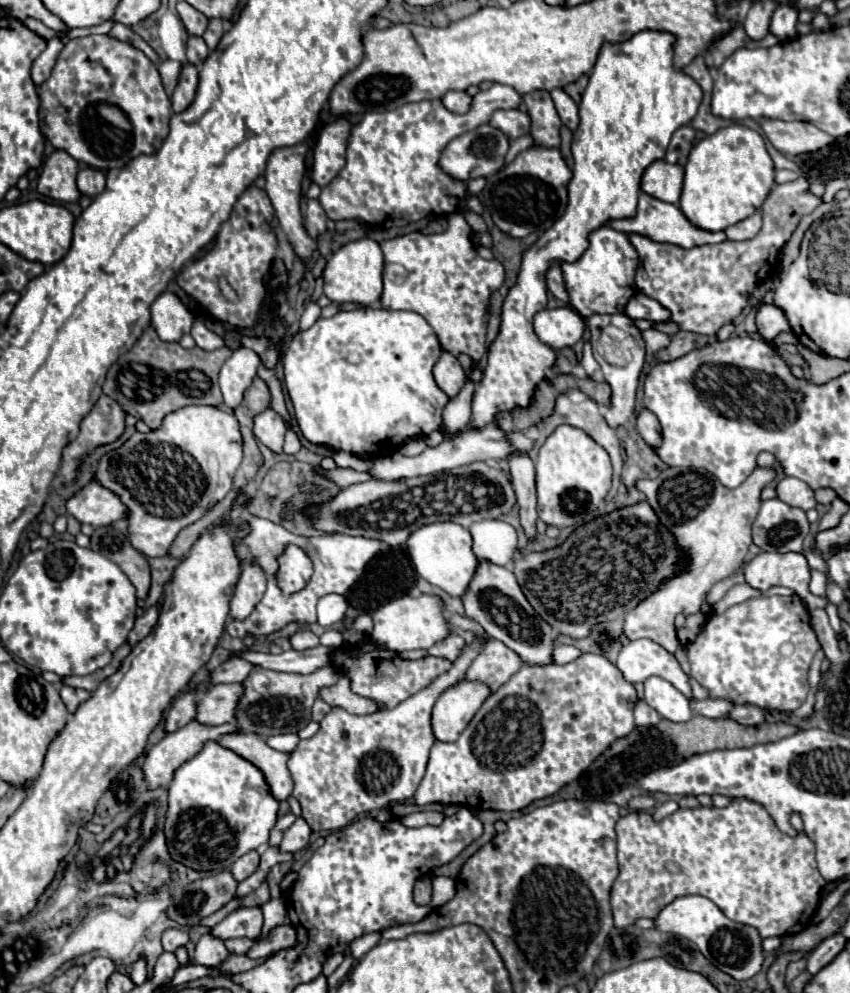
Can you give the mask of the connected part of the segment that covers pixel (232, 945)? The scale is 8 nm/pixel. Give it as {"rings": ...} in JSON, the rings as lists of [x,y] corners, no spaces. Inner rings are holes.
{"rings":[[[242,937],[242,939],[230,939],[230,941],[226,941],[224,945],[228,947],[230,953],[242,955],[242,953],[246,953],[246,951],[252,947],[252,943],[256,943],[256,941],[258,941],[258,939],[246,939],[246,937]]]}

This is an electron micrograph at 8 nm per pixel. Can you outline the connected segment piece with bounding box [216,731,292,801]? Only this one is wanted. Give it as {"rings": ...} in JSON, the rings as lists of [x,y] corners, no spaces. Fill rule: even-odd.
{"rings":[[[244,731],[226,733],[216,743],[232,749],[240,757],[254,763],[264,773],[264,777],[270,785],[270,791],[278,801],[288,799],[288,795],[292,793],[292,777],[290,777],[288,765],[286,765],[290,753],[276,751],[260,735],[244,733]]]}

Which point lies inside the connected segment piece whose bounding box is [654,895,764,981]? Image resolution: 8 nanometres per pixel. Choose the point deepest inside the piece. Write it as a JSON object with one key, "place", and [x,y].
{"place":[736,949]}

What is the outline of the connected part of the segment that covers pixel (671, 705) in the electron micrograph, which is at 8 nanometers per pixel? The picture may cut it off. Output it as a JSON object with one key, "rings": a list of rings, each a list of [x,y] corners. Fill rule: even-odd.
{"rings":[[[648,677],[644,681],[644,701],[668,721],[688,721],[694,715],[688,699],[662,677]]]}

